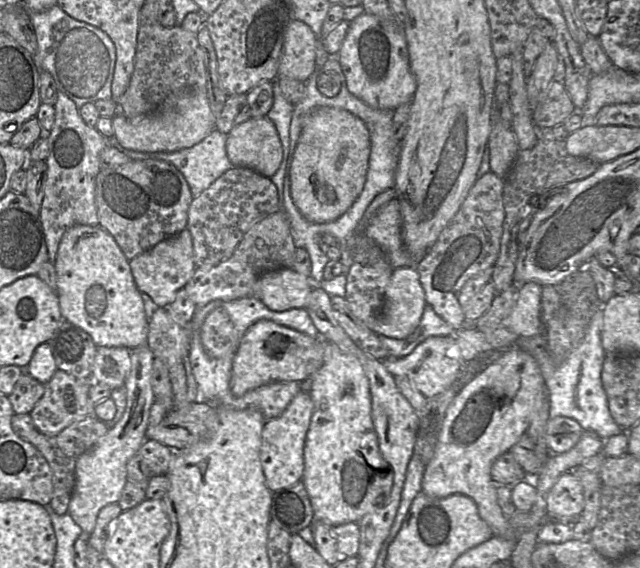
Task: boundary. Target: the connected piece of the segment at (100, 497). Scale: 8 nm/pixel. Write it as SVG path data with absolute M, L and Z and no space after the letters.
M147 345L130 350L131 371L126 379L127 408L124 416L106 435L81 454L75 465L75 486L68 506L68 514L84 533L91 534L99 511L108 504L118 502L128 481L127 463L139 452L146 438L150 412L156 401L152 378L155 355Z

